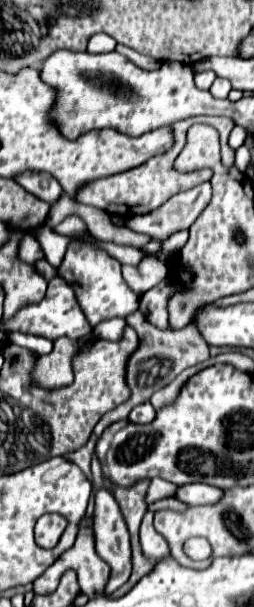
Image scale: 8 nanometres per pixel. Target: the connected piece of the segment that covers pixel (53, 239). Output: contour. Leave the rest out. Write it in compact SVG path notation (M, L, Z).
M42 225L38 231L36 231L36 239L38 243L42 245L42 251L44 251L44 257L54 265L58 267L62 263L62 257L70 245L70 241L74 241L74 237L64 237L60 233L56 233L52 227L48 225Z

